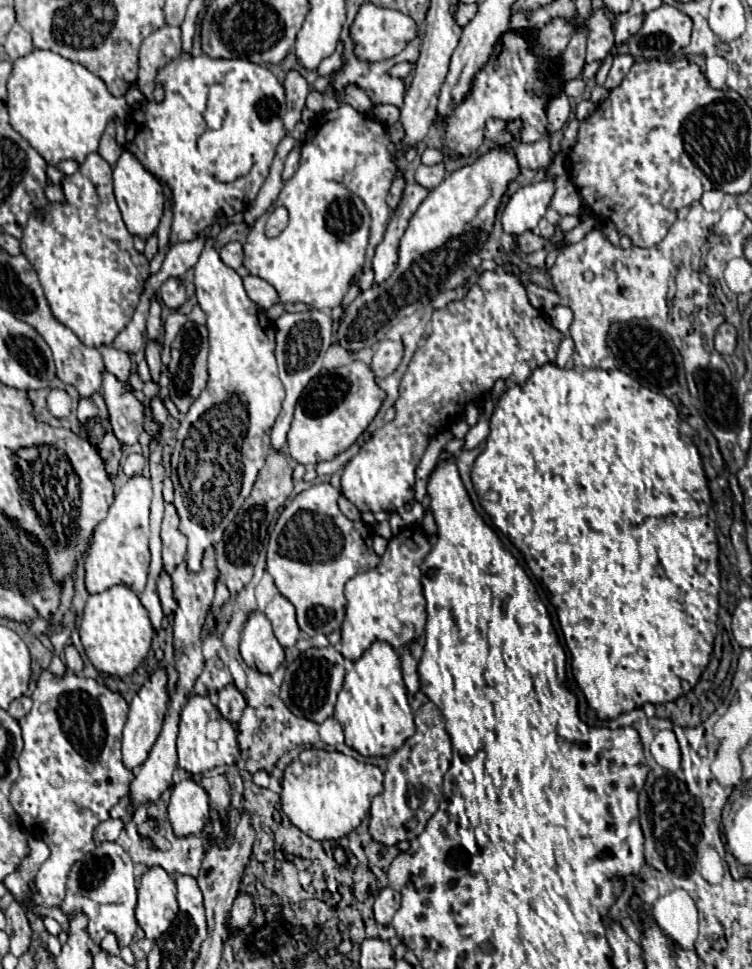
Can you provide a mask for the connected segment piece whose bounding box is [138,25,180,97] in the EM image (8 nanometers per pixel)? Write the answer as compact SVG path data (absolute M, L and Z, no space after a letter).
M164 25L144 39L140 47L138 85L146 97L156 87L156 73L176 57L180 57L180 27Z

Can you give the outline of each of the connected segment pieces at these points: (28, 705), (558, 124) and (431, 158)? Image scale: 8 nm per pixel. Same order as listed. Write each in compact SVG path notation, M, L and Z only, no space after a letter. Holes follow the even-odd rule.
M22 695L18 699L14 699L8 707L8 713L14 717L14 719L20 719L24 717L24 713L28 713L28 709L32 709L32 699L28 695Z
M560 91L558 95L554 95L548 105L546 105L546 113L548 113L548 121L550 127L548 131L558 131L566 125L568 115L570 115L570 103L568 103L568 95L564 91Z
M426 149L421 155L421 162L425 165L435 165L442 161L444 151L442 149ZM425 161L425 162L424 162Z

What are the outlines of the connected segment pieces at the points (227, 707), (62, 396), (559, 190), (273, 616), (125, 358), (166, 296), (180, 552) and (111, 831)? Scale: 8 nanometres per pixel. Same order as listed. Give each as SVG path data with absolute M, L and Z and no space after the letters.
M228 685L222 691L218 691L218 705L216 707L218 707L220 715L236 727L242 717L242 711L246 707L246 699L242 693L236 691L234 685Z
M52 389L48 395L48 409L54 417L68 417L70 413L70 397L62 389Z
M568 175L556 177L554 187L556 187L556 191L554 191L554 197L550 201L550 207L554 211L558 211L560 215L580 215L582 199L580 199L580 191L572 183L572 179Z
M280 593L266 605L266 617L270 619L272 627L274 627L274 635L280 641L282 647L292 647L298 641L300 629L296 623L296 613L294 613L294 605L282 597Z
M110 345L100 347L100 353L102 353L102 357L104 357L106 371L112 373L116 379L128 383L128 377L130 377L130 373L132 373L130 355L128 355L128 353L120 353L118 349L112 349Z
M180 277L166 279L158 293L160 293L162 303L166 303L166 307L170 307L170 309L178 309L186 301L186 289L184 289L184 283Z
M166 503L160 537L162 537L164 569L168 569L168 573L172 573L186 555L186 537L180 533L178 523L180 523L180 519L178 519L178 511L176 511L174 503Z
M108 819L104 823L100 823L96 827L96 841L104 843L104 841L116 841L118 835L124 829L124 821L122 819Z

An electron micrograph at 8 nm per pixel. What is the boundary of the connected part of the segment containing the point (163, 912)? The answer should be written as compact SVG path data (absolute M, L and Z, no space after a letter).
M150 867L138 889L136 921L144 929L148 939L160 937L178 913L176 885L162 867Z

